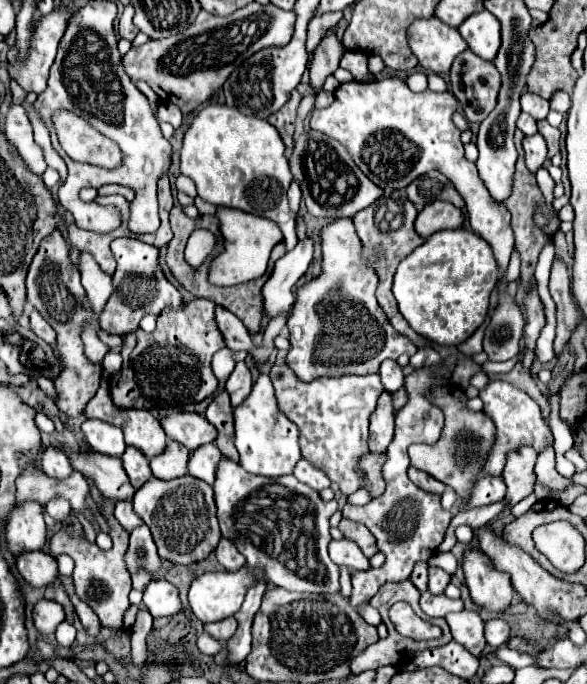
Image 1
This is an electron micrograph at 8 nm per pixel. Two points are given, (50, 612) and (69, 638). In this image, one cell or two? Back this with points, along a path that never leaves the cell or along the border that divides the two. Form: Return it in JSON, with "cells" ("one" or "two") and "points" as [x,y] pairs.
{"cells":"two","points":[[53,638],[57,626],[61,622],[64,622],[66,620]]}

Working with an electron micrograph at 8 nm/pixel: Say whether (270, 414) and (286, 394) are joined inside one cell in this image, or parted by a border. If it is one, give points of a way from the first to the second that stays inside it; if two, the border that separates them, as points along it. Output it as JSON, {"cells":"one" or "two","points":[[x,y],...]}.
{"cells":"two","points":[[269,375],[275,389],[279,410],[284,412],[287,418],[290,418],[299,427],[299,444],[304,457]]}

